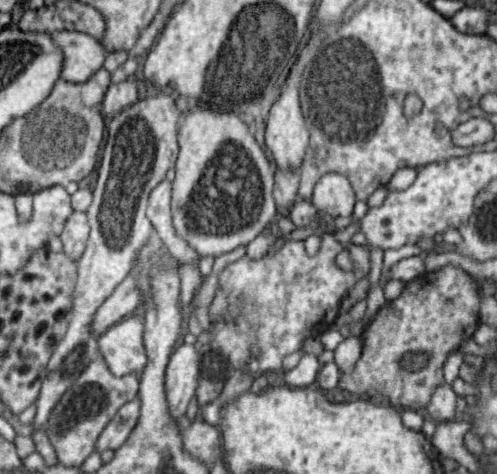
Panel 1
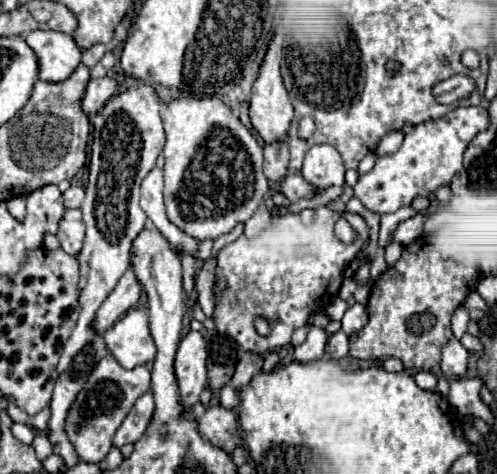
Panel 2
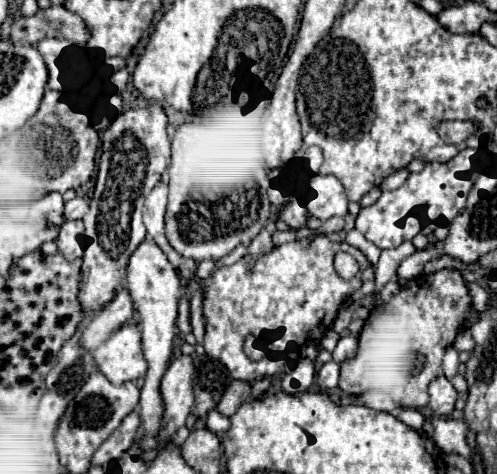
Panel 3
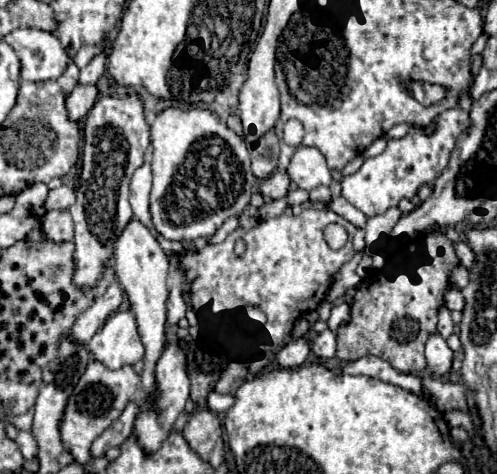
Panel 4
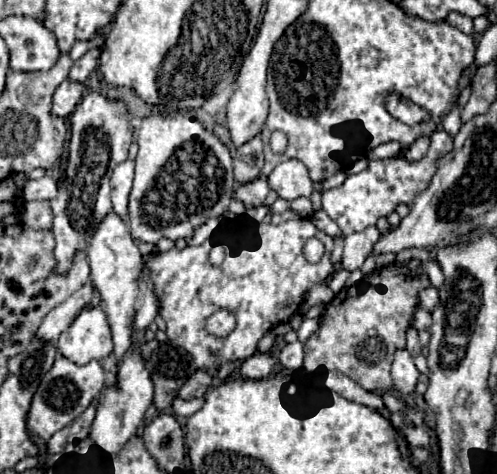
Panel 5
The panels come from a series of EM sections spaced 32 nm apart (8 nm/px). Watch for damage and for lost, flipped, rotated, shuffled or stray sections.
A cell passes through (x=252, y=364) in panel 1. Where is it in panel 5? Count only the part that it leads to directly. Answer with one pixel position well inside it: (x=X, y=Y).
(x=264, y=280)

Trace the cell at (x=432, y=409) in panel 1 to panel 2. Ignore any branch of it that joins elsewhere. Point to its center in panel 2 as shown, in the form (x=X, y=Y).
(x=455, y=360)

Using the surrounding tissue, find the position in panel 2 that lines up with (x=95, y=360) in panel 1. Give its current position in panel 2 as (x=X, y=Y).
(x=105, y=356)

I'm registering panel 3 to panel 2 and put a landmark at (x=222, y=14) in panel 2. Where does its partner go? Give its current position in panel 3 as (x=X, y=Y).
(x=239, y=38)

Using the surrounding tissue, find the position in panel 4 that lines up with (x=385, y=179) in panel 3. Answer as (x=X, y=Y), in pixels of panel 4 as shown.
(x=368, y=146)

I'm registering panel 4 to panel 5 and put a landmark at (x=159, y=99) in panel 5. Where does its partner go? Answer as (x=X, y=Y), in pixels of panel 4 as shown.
(x=170, y=99)

